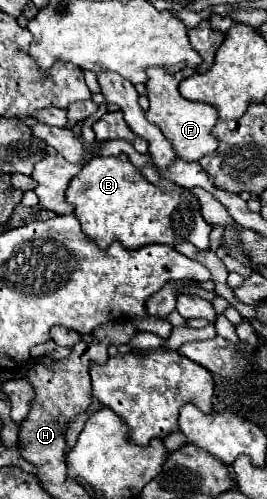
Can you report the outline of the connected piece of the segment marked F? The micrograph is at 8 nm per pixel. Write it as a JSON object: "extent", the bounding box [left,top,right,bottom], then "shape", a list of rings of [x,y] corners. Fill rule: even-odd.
{"extent":[146,67,218,161],"shape":[[[158,67],[148,69],[150,79],[146,83],[146,89],[148,89],[148,99],[150,99],[150,109],[146,111],[146,119],[162,129],[162,133],[172,143],[172,149],[178,153],[180,159],[200,161],[200,157],[212,155],[218,149],[218,141],[212,135],[212,129],[218,123],[218,109],[208,103],[188,101],[180,95],[178,85],[182,79],[186,79],[190,75],[194,75],[194,69],[182,69],[172,75]]]}

